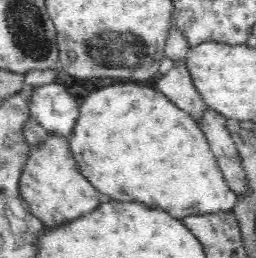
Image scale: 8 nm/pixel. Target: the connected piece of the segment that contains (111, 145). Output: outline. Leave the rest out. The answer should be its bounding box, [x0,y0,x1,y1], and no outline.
[68,82,236,219]

